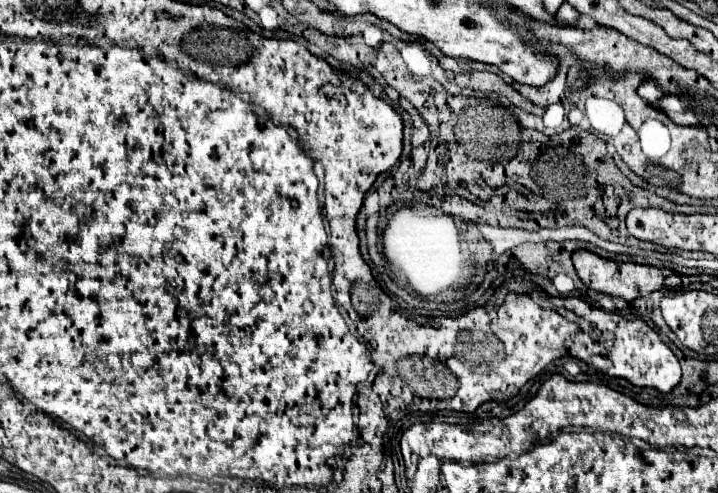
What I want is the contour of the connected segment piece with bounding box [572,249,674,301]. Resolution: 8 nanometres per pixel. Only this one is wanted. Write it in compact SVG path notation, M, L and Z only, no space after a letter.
M578 249L576 253L572 253L572 261L576 267L578 277L582 279L582 283L588 289L606 293L606 295L614 295L614 297L622 297L626 301L634 301L638 297L650 295L652 291L664 289L664 279L674 273L672 269L658 269L652 265L638 265L638 263L622 263L622 261L614 261L614 259L604 259L592 251L586 249Z

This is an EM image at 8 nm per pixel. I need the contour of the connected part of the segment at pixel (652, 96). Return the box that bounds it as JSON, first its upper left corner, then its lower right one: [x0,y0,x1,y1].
[638,83,664,103]

